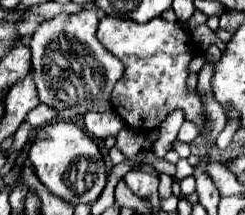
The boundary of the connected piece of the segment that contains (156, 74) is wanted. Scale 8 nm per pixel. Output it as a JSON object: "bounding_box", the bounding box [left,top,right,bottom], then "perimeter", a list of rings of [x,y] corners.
{"bounding_box":[96,16,202,132],"perimeter":[[[104,16],[96,32],[100,44],[112,52],[122,64],[124,74],[112,90],[112,106],[116,114],[134,130],[148,132],[158,128],[160,122],[174,110],[182,110],[202,130],[202,102],[198,92],[186,90],[188,62],[196,52],[190,32],[180,22],[164,22],[152,18],[152,22],[132,22],[128,18]]]}

